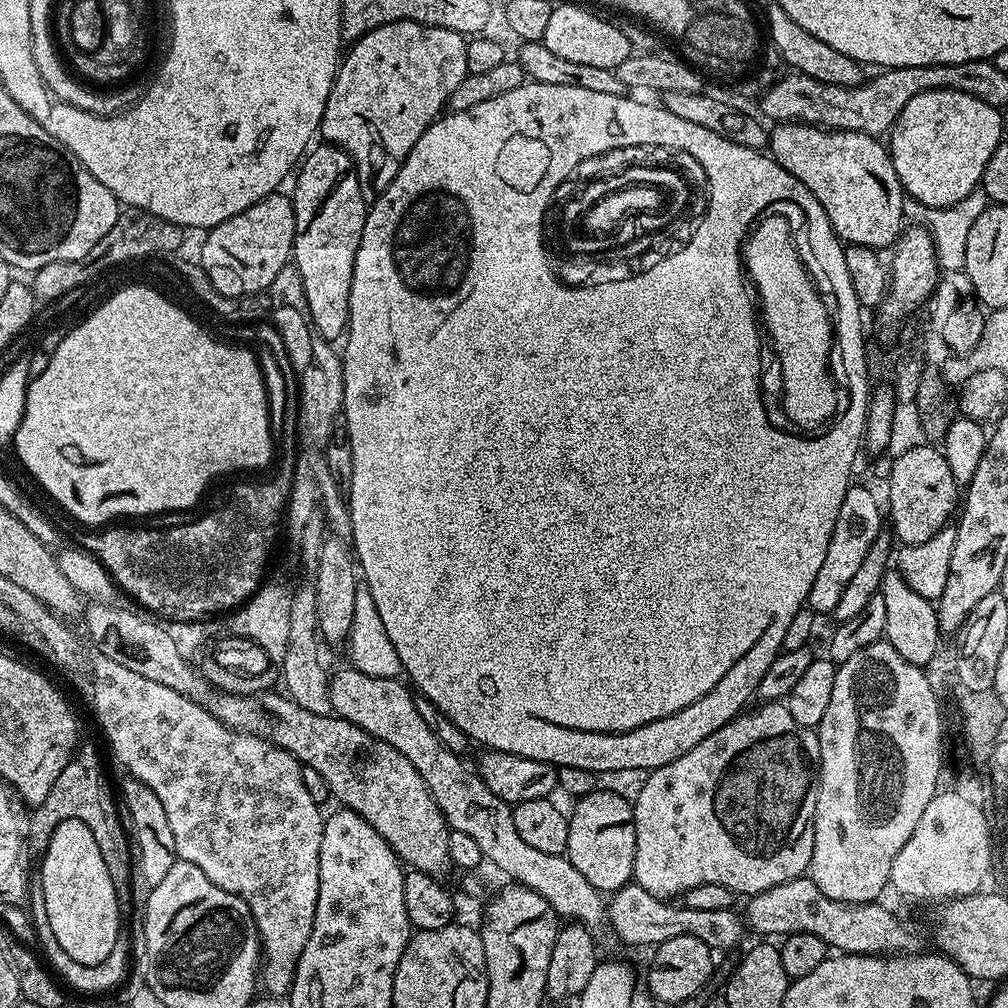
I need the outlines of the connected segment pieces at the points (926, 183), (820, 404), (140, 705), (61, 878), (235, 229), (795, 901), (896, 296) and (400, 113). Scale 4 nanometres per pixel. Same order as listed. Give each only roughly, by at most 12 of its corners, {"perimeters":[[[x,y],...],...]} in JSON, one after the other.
{"perimeters":[[[949,88],[890,133],[905,193],[931,208],[980,187],[1001,109]],[[787,218],[747,233],[742,264],[790,423],[838,412],[834,320]],[[86,650],[96,720],[179,859],[292,991],[326,819],[302,765]],[[84,820],[39,861],[58,946],[86,966],[120,939],[118,884]],[[291,195],[207,229],[198,263],[225,297],[263,293],[292,260]],[[807,875],[742,908],[760,938],[795,932],[853,956],[920,954],[883,903],[826,898]],[[908,226],[890,249],[880,336],[892,340],[942,275],[932,235]],[[413,20],[336,69],[319,135],[385,192],[468,76],[468,40]]]}

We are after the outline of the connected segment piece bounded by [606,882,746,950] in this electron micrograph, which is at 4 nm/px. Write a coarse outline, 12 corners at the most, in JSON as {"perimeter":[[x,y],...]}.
{"perimeter":[[629,882],[611,893],[612,932],[644,948],[693,936],[713,950],[746,933],[741,913],[690,910]]}

